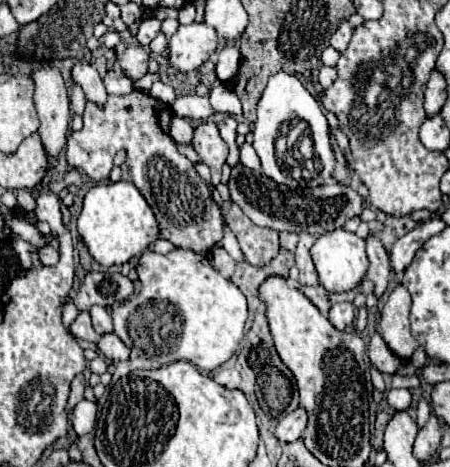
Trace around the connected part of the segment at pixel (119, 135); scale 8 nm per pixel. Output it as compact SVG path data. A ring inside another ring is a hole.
M139 90L127 96L109 96L107 108L97 108L87 102L83 114L85 126L79 132L71 132L66 143L66 159L71 168L83 172L93 182L103 182L109 178L115 152L125 148L127 160L123 174L129 174L125 180L133 176L133 184L145 196L157 218L161 236L179 248L191 248L206 257L223 238L223 218L211 190L195 172L195 166L179 154L169 136L169 120L171 108Z

